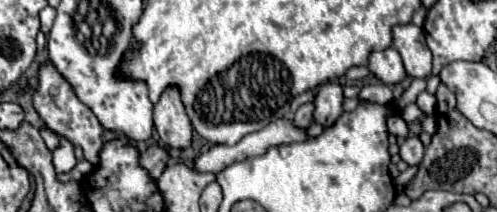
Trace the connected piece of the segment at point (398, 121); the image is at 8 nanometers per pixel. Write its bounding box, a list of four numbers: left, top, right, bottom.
[386,114,408,138]

